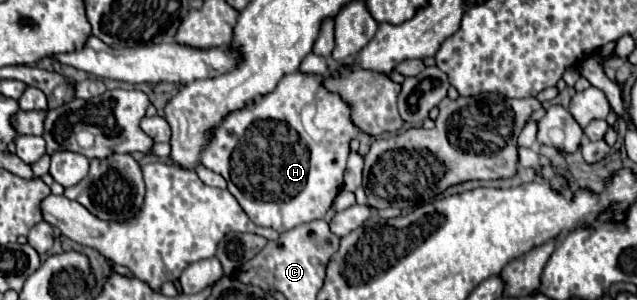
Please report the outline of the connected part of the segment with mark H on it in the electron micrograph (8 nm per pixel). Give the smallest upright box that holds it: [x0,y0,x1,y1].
[202,72,360,232]

